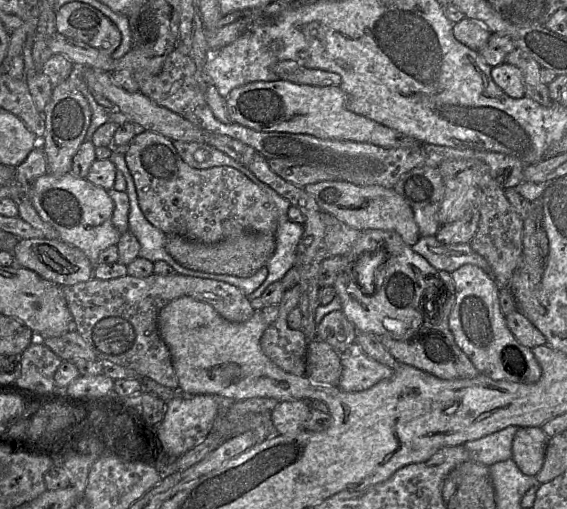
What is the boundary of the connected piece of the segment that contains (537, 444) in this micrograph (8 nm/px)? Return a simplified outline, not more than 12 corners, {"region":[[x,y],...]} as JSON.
{"region":[[520,427],[512,457],[521,472],[542,468],[549,437],[540,427]]}

